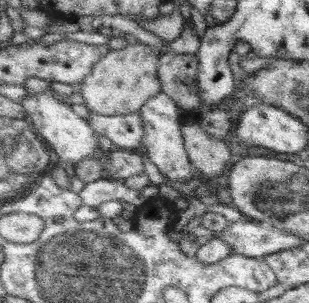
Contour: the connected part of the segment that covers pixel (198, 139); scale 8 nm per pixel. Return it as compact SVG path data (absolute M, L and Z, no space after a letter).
M198 120L180 126L184 148L196 174L206 182L221 175L232 155L223 140L216 139L201 128Z

